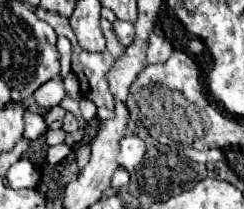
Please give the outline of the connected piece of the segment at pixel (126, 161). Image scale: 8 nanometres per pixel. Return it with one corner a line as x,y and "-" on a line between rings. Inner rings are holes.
126,135
122,141
120,141
120,153
118,153
118,165
128,169
128,171
134,171
134,167
142,161
146,153
146,145
144,141
138,137
138,135

